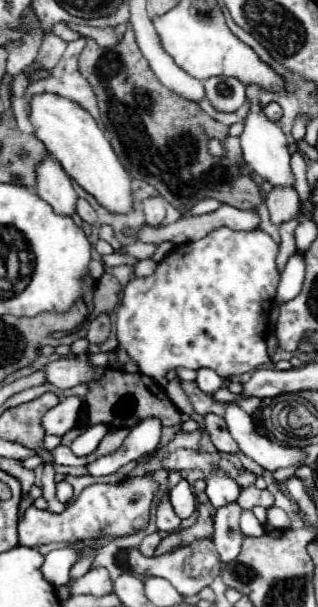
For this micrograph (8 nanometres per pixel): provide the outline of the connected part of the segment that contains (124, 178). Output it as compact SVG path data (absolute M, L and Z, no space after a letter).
M40 94L32 98L30 122L34 126L36 138L44 142L48 152L62 164L66 174L88 194L92 194L102 208L112 214L128 214L134 210L136 198L130 188L132 178L120 164L118 156L112 152L104 132L84 108L56 94Z

